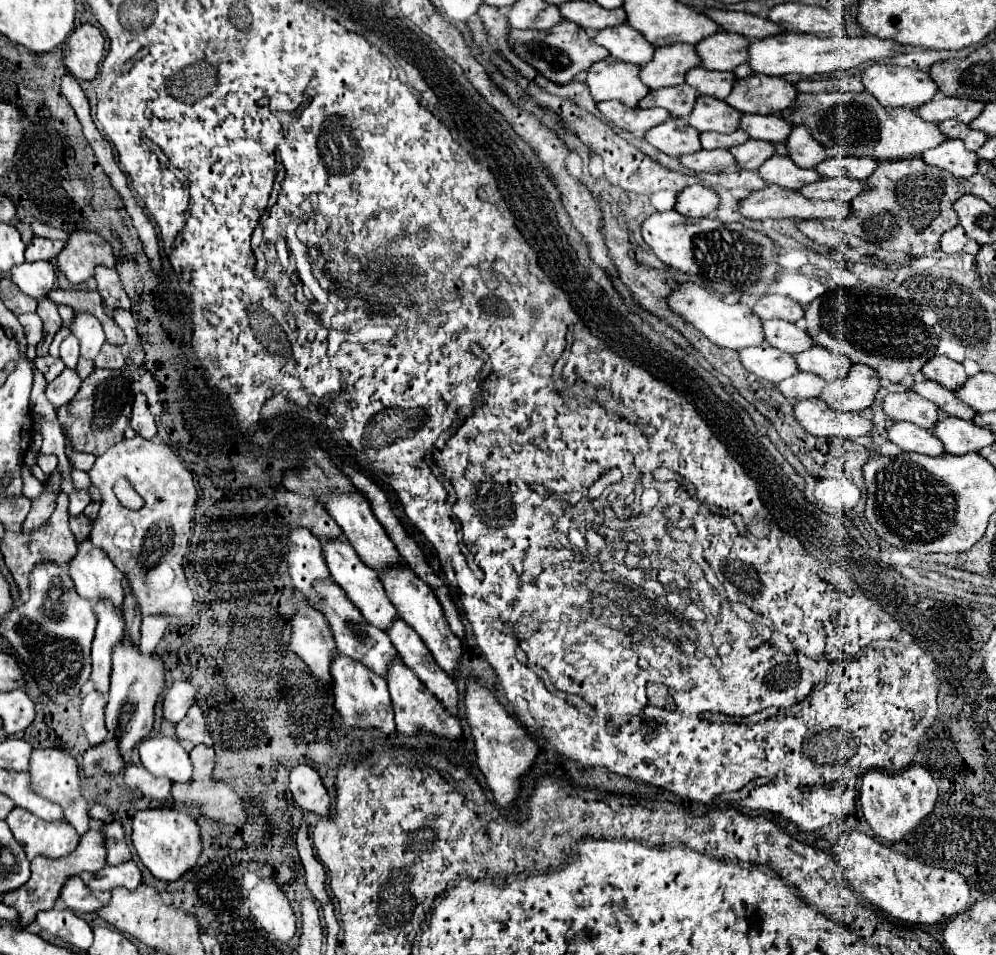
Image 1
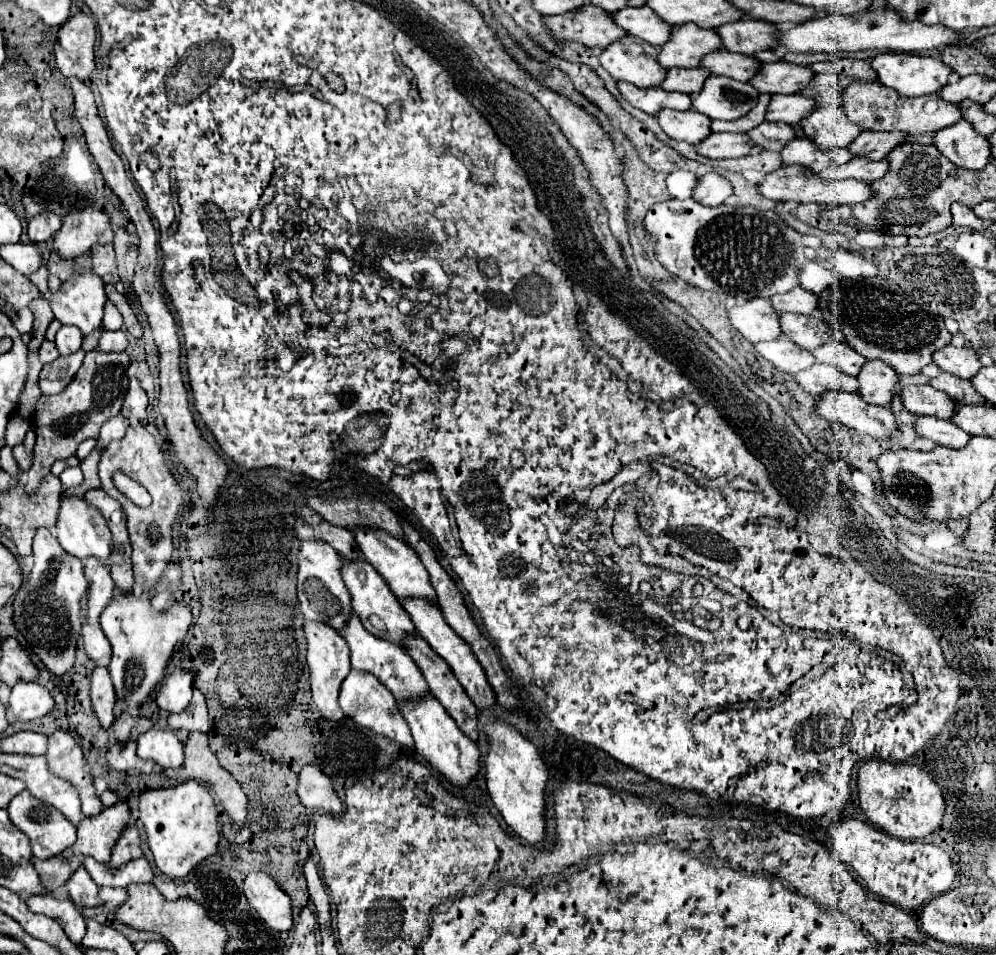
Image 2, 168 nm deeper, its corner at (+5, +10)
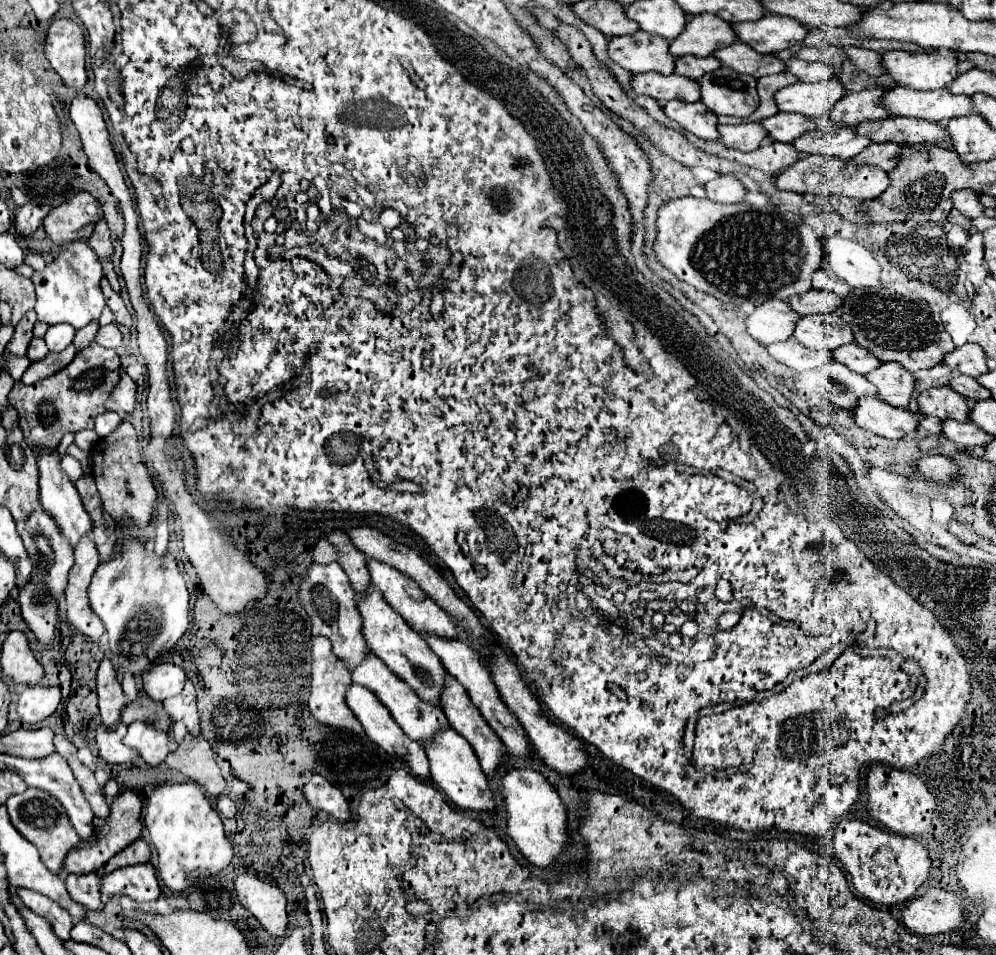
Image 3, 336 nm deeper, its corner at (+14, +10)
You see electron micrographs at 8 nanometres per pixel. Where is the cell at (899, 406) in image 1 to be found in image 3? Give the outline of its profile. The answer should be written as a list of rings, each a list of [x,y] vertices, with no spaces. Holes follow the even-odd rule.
[[[944,386],[944,388],[930,388],[920,392],[918,410],[926,416],[936,416],[940,420],[954,418],[958,422],[968,422],[972,408],[968,406],[968,398]]]

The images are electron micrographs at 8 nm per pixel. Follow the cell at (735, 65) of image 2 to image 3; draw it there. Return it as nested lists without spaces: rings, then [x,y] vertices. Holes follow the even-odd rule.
[[[736,42],[732,46],[720,48],[714,52],[714,56],[722,62],[722,66],[728,66],[740,74],[750,74],[754,78],[786,72],[784,60],[776,58],[774,54],[760,54],[744,42]]]

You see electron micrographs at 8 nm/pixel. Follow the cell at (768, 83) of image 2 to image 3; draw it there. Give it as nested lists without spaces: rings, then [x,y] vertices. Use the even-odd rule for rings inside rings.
[[[788,60],[788,72],[798,76],[802,82],[820,82],[834,76],[834,68],[828,62],[804,62],[804,60]]]

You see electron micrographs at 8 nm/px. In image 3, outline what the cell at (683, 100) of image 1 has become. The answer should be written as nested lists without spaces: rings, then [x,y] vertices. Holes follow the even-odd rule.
[[[680,56],[676,58],[676,74],[680,76],[688,76],[692,80],[700,80],[704,74],[714,72],[716,68],[720,68],[720,60],[714,56],[706,56],[706,58],[698,58],[698,56]]]

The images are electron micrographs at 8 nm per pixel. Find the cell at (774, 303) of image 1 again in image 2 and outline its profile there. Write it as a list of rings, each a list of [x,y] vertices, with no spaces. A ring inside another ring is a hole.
[[[793,288],[785,294],[775,294],[769,298],[775,312],[793,312],[793,314],[813,314],[817,308],[817,296],[813,292],[807,292],[803,288]],[[783,306],[783,308],[777,308]]]

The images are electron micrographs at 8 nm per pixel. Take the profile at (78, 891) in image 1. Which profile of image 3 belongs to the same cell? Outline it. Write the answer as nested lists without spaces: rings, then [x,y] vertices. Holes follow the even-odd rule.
[[[96,872],[66,876],[66,888],[68,888],[72,900],[80,902],[88,910],[102,910],[100,884],[102,884],[102,874],[96,874]]]

